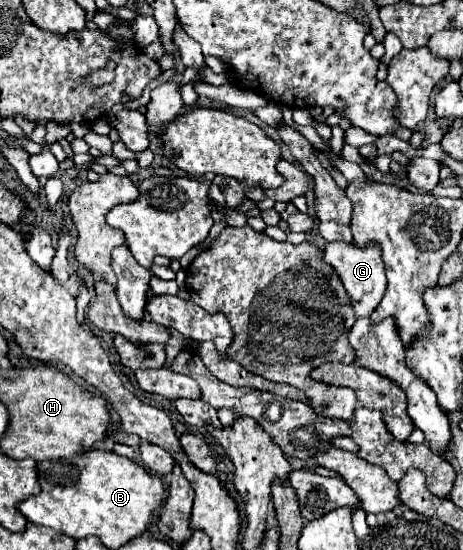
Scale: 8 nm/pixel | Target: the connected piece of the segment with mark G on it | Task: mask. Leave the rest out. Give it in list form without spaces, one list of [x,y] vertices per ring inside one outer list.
[[[331,242],[325,248],[323,254],[323,262],[327,262],[331,268],[335,268],[335,272],[339,274],[351,304],[355,308],[357,318],[367,318],[381,302],[385,288],[387,288],[387,280],[385,280],[385,266],[381,260],[381,250],[377,246],[367,246],[367,248],[359,248],[355,244],[345,244],[345,242]]]

